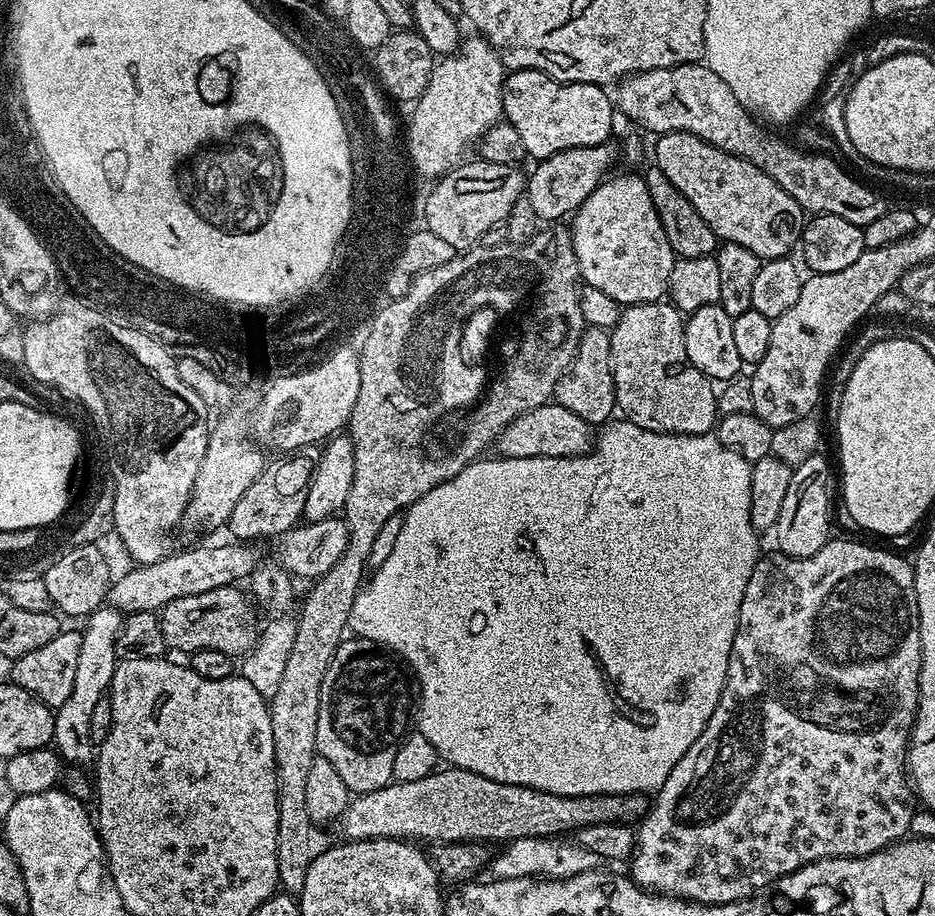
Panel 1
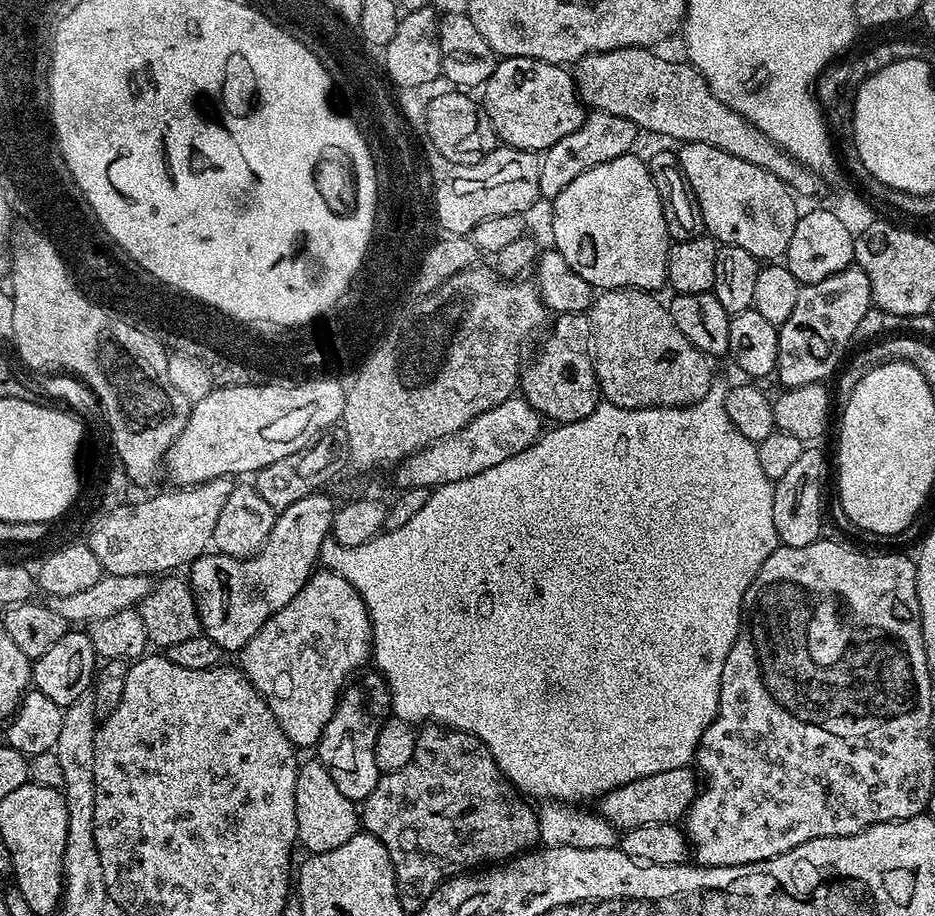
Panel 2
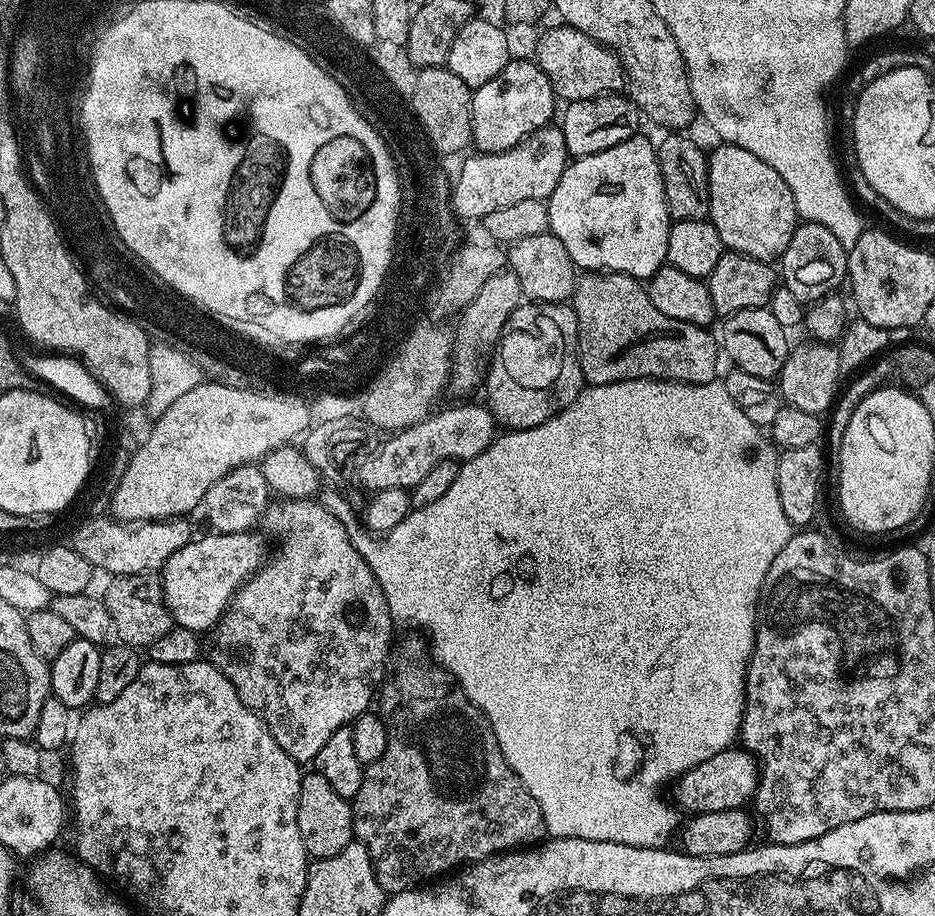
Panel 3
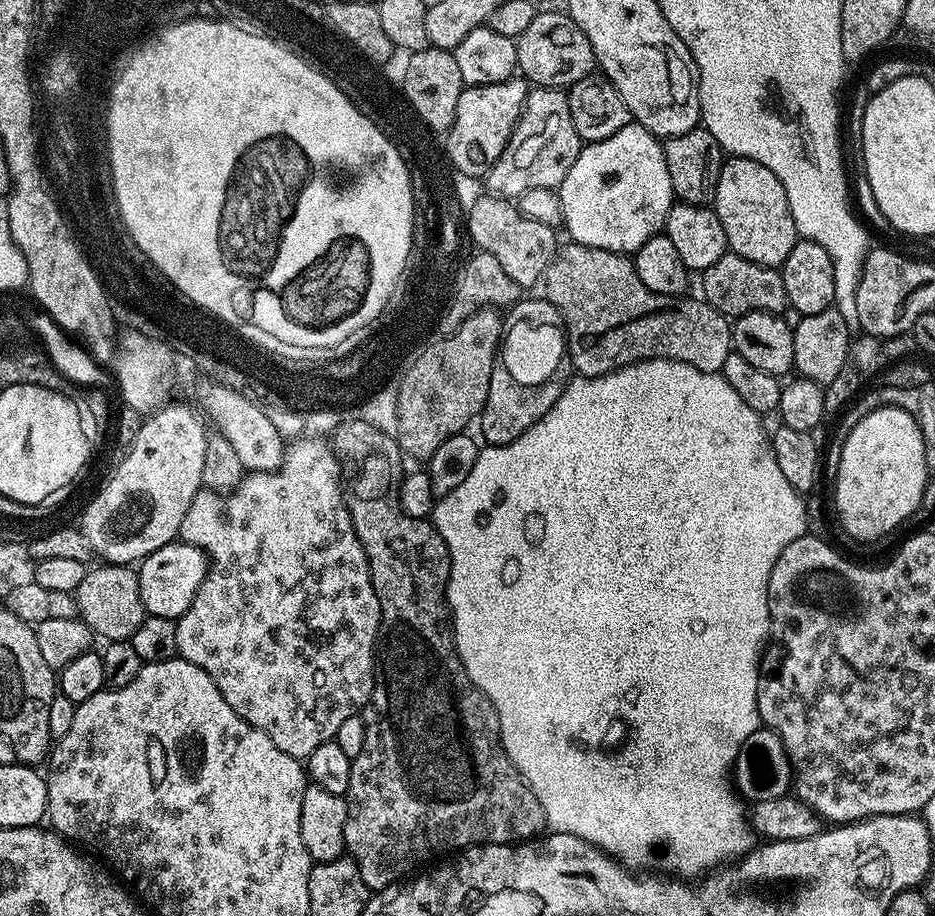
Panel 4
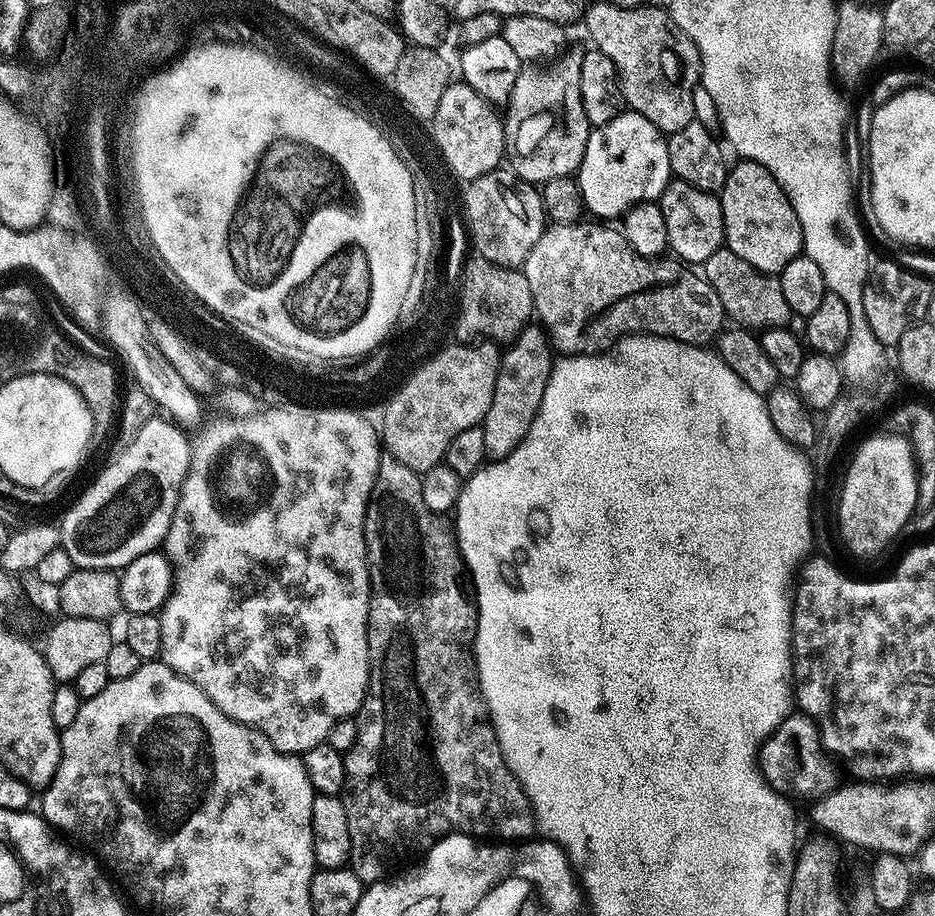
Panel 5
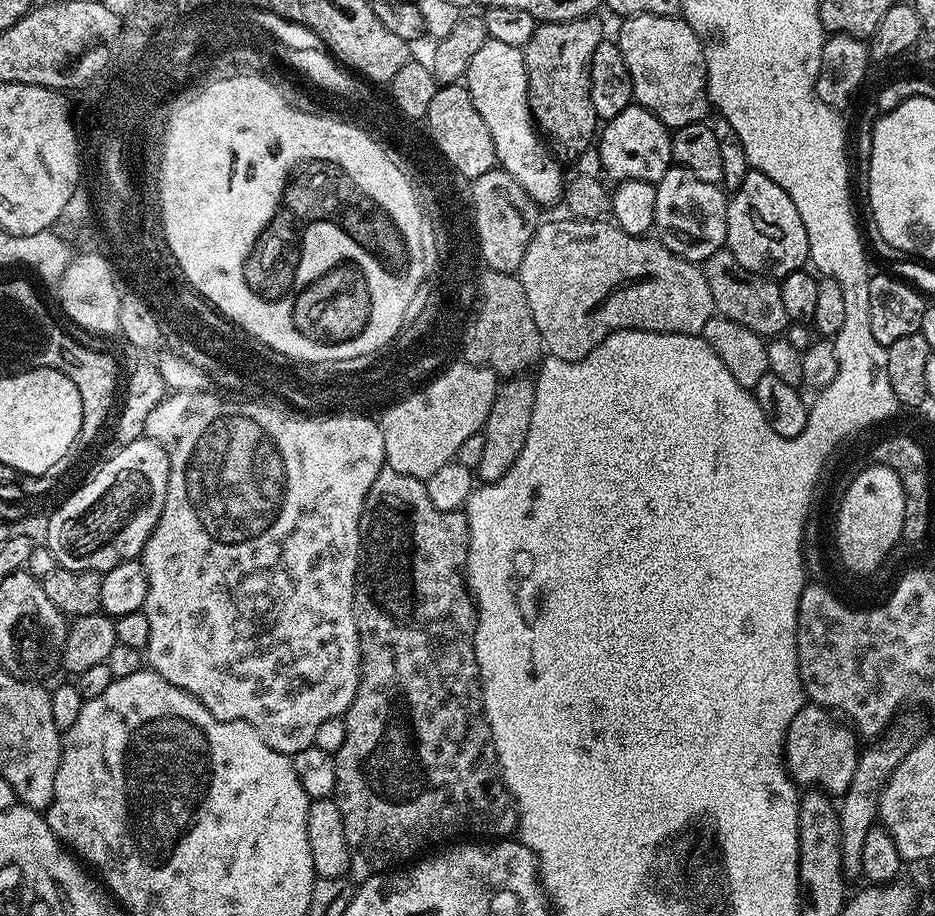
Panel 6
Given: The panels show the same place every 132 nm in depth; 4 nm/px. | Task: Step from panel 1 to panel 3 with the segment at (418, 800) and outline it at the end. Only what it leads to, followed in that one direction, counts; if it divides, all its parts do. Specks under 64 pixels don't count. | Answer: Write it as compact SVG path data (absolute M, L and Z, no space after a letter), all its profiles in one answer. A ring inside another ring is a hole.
M733 746L714 754L714 758L706 758L706 762L698 762L694 770L686 770L686 774L679 776L674 781L674 804L677 809L685 808L688 814L744 808L747 800L749 803L755 797L759 780L760 770L756 757L751 752L745 752L743 747Z

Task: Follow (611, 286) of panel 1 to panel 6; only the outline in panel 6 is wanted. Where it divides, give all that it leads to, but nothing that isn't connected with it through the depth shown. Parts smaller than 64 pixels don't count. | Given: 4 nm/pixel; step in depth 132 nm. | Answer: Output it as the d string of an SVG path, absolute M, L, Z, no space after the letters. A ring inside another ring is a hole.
M629 106L622 110L622 114L603 125L598 144L599 140L600 168L612 182L641 180L655 184L668 168L673 167L672 132L653 112L645 108Z

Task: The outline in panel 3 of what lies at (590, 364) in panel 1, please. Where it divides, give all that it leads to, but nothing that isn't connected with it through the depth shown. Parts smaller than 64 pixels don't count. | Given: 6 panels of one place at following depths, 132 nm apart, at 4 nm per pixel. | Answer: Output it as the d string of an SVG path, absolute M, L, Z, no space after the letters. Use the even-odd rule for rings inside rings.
M521 303L504 323L504 332L486 369L486 388L487 384L486 407L492 413L497 425L504 430L538 426L554 418L554 414L566 410L566 406L570 406L574 398L578 398L578 394L586 384L580 369L580 353L576 342L576 311L567 303Z

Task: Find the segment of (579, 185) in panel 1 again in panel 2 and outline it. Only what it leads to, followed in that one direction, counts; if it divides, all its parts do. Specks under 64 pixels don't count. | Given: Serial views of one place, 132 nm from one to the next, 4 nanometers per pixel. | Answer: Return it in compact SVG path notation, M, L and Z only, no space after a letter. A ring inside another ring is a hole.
M589 111L585 115L582 126L574 130L574 134L566 134L559 142L554 142L543 153L540 162L540 195L545 201L555 200L578 174L590 170L594 166L600 166L602 162L610 162L610 158L629 155L636 144L638 129L634 122L622 118L618 114L606 114L605 112Z

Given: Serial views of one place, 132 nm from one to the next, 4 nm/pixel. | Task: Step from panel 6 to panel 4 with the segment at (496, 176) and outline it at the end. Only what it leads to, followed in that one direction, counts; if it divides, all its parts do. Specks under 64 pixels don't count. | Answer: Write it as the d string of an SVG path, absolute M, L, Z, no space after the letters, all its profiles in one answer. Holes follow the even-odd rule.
M484 194L469 212L467 209L467 230L477 244L475 247L479 251L493 253L502 270L506 270L506 274L510 274L510 278L514 278L514 282L518 282L524 290L528 290L531 284L539 285L543 281L544 272L558 251L555 227L528 218L511 199L491 194Z

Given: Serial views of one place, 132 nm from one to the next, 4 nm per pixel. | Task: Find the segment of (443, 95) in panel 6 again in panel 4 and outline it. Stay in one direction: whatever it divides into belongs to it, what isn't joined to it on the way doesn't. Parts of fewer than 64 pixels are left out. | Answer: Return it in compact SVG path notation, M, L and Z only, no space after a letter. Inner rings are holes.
M523 78L503 80L500 84L473 84L465 87L458 98L458 110L454 114L452 127L446 133L446 155L457 173L460 171L468 176L483 177L491 170L516 129L529 91L530 85Z

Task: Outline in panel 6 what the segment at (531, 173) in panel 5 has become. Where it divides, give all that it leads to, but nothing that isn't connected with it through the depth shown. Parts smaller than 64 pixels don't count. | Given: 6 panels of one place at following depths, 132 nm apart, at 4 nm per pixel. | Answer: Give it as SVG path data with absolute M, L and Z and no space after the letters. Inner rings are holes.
M593 14L577 20L537 23L534 34L522 49L532 119L537 129L550 141L551 147L557 153L565 152L568 156L586 151L588 143L591 140L593 143L598 132L598 117L590 102L588 85L594 50L598 50L601 40L606 36L598 17Z

